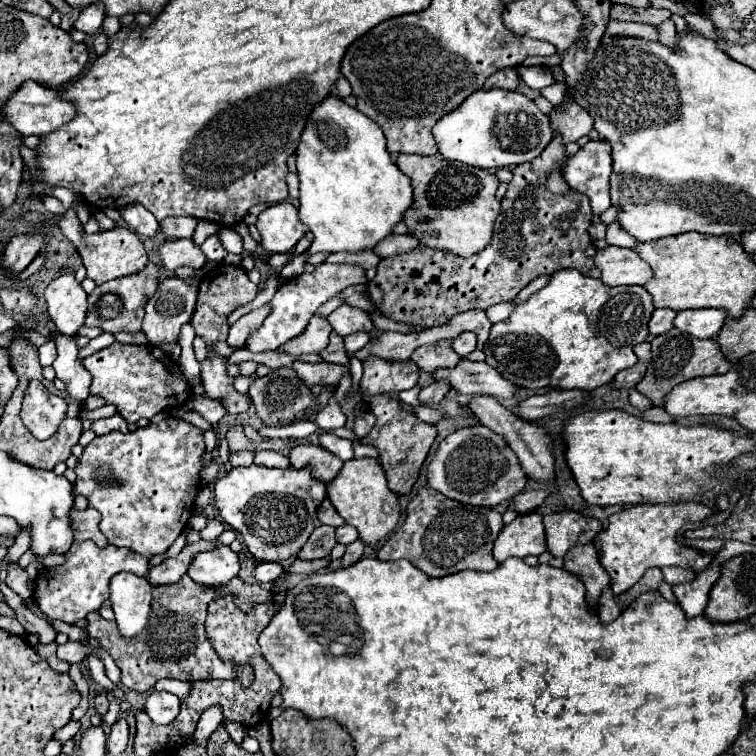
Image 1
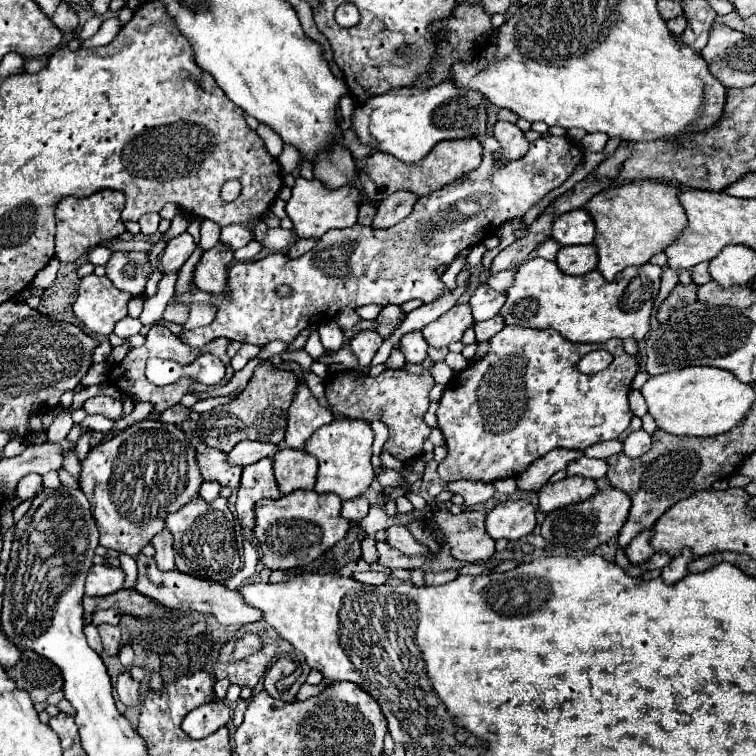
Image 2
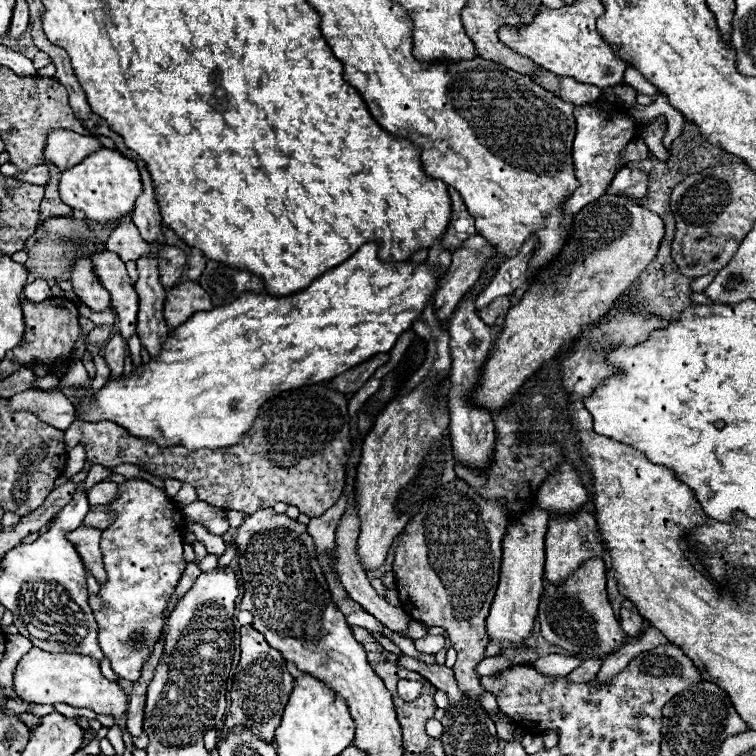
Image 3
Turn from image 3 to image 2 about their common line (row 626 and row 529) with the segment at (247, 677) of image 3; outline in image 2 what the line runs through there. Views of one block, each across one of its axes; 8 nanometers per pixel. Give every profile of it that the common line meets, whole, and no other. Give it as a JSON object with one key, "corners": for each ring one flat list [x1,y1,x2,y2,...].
{"corners":[[264,458,264,460,244,468,242,482,238,488,238,498,236,498,236,512,238,512,238,518,242,522,244,536,250,540,250,544,258,552,258,560,260,560,260,544,254,536,254,524,256,524,254,506,264,498,280,498,280,496,282,494,278,490,276,478,274,478,270,458]]}

